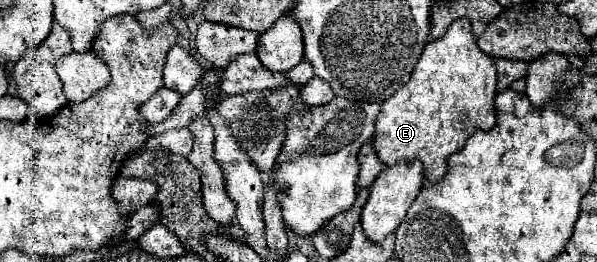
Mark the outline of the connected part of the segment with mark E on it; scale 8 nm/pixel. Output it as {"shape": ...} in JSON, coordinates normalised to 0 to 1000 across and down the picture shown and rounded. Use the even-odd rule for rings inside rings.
{"shape":[[[784,69],[764,76],[754,92],[747,130],[727,160],[717,160],[704,229],[690,267],[690,298],[677,321],[663,359],[657,359],[637,405],[637,435],[630,450],[630,511],[626,511],[626,573],[647,634],[663,626],[677,603],[700,603],[710,626],[710,672],[720,695],[737,687],[750,656],[750,603],[777,565],[784,527],[801,496],[821,496],[831,473],[831,252],[814,198],[807,198],[791,130],[791,99]]]}

